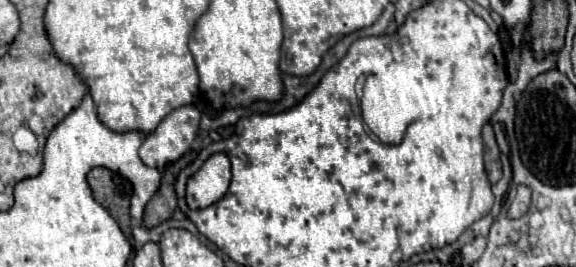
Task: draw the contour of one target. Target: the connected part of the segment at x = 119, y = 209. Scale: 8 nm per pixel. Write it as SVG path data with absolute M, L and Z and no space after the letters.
M93 168L87 176L87 182L93 190L95 200L109 210L109 214L119 222L121 230L131 238L131 224L129 224L131 184L129 180L121 178L119 174L107 168Z

